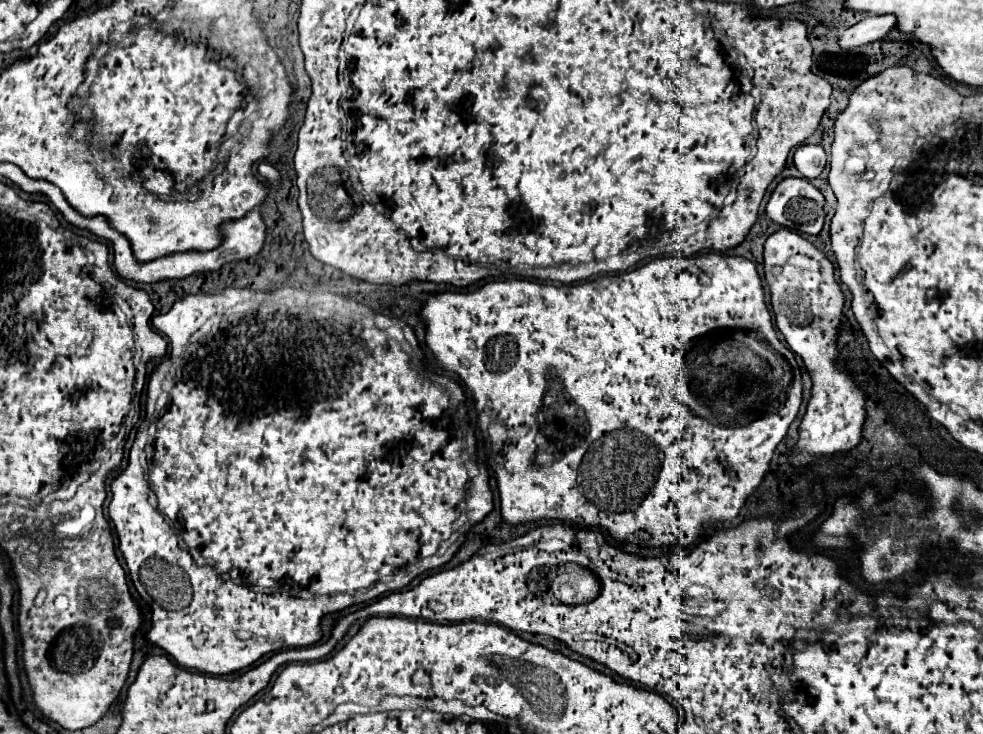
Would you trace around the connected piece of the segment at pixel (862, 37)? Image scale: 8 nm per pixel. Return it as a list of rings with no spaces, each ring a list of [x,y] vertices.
[[[886,14],[886,16],[866,16],[862,18],[858,24],[846,28],[840,36],[838,36],[838,46],[840,48],[856,48],[856,46],[864,46],[876,40],[882,40],[896,24],[896,18]]]

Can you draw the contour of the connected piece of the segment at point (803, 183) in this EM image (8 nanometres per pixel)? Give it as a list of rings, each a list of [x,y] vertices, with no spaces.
[[[784,178],[774,188],[766,214],[792,232],[816,236],[826,220],[826,200],[806,178]]]

